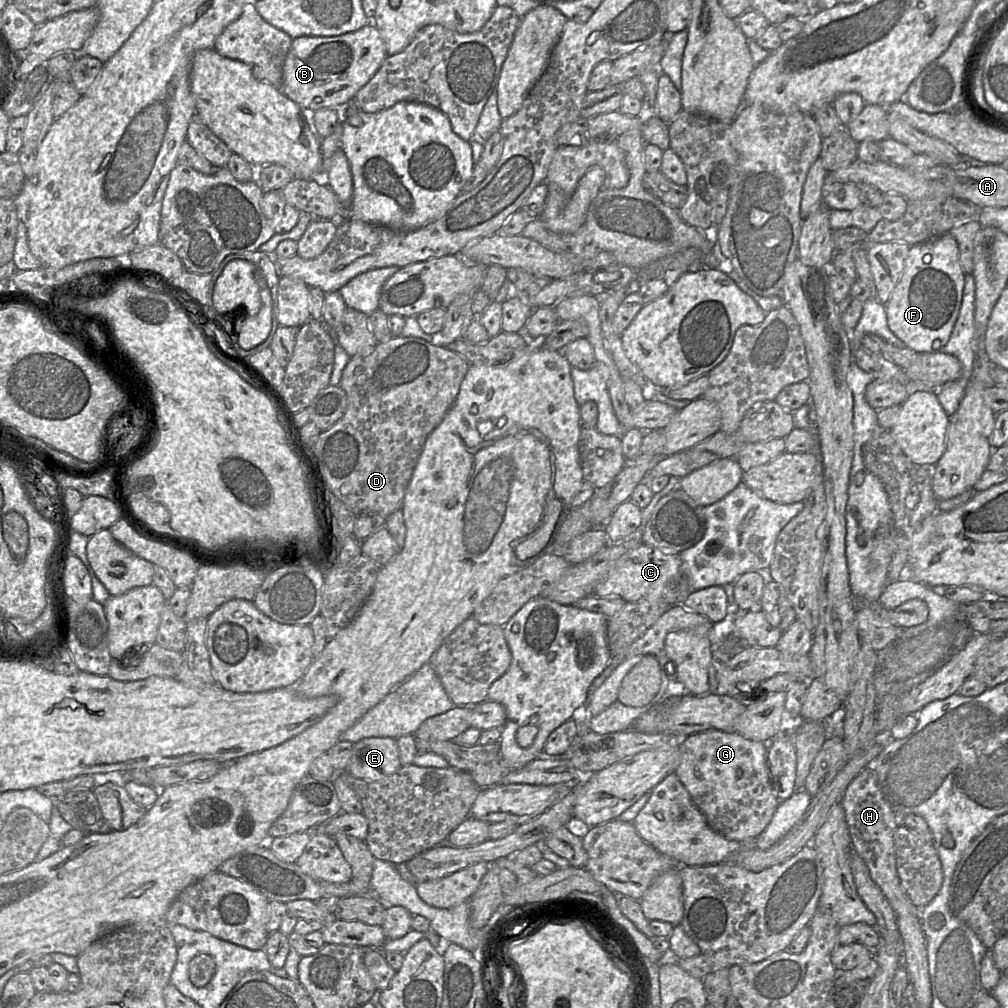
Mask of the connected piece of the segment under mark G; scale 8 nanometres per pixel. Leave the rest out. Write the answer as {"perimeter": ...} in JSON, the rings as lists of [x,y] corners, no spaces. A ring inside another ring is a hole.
{"perimeter":[[[708,730],[683,738],[679,747],[680,761],[675,773],[711,828],[729,840],[754,840],[770,823],[780,804],[771,784],[767,744],[747,739],[736,732]]]}

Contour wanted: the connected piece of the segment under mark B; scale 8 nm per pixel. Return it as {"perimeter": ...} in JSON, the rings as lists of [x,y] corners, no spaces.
{"perimeter":[[[371,21],[359,30],[338,36],[300,36],[292,40],[285,58],[281,91],[304,110],[353,103],[356,93],[387,56],[386,45]]]}

